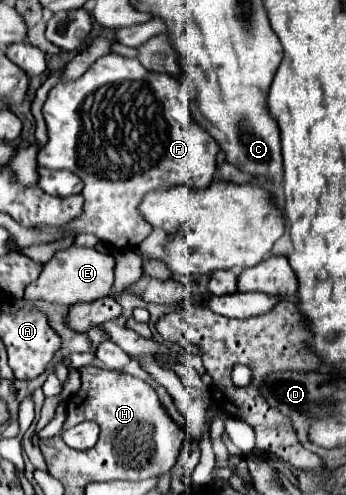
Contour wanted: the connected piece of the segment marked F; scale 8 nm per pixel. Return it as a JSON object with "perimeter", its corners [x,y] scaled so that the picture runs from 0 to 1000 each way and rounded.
{"perimeter":[[[315,107],[315,111],[303,111],[303,115],[286,115],[228,160],[176,164],[176,168],[165,168],[165,172],[142,184],[142,196],[136,196],[130,212],[124,212],[124,236],[130,236],[130,244],[136,244],[142,285],[118,297],[113,317],[107,317],[107,329],[113,329],[118,337],[142,337],[142,341],[199,341],[199,345],[211,345],[217,354],[228,354],[228,358],[240,362],[240,370],[246,370],[246,378],[240,378],[246,418],[240,418],[240,430],[234,430],[217,446],[205,446],[199,455],[188,455],[188,459],[118,459],[124,467],[153,471],[153,475],[159,475],[165,467],[188,467],[188,475],[205,475],[211,467],[217,467],[217,471],[269,471],[269,475],[280,475],[292,487],[321,491],[321,495],[338,499],[338,503],[390,503],[413,483],[431,479],[431,471],[436,471],[436,463],[442,463],[442,459],[431,455],[431,446],[419,446],[419,442],[408,438],[408,430],[402,430],[402,422],[396,422],[402,410],[413,406],[413,398],[419,398],[431,386],[460,382],[460,378],[500,378],[500,374],[529,374],[529,378],[546,378],[546,382],[592,382],[592,378],[616,366],[616,349],[621,349],[621,341],[627,341],[621,321],[627,321],[627,309],[633,309],[633,293],[627,293],[627,285],[621,285],[592,261],[581,261],[581,257],[558,244],[558,236],[552,236],[552,228],[546,228],[546,216],[512,196],[517,176],[523,176],[517,160],[506,160],[506,156],[494,156],[494,152],[477,152],[477,147],[460,147],[460,152],[454,152],[454,147],[431,147],[396,119],[367,119],[367,115],[350,115],[350,111],[338,111],[338,107]]]}

